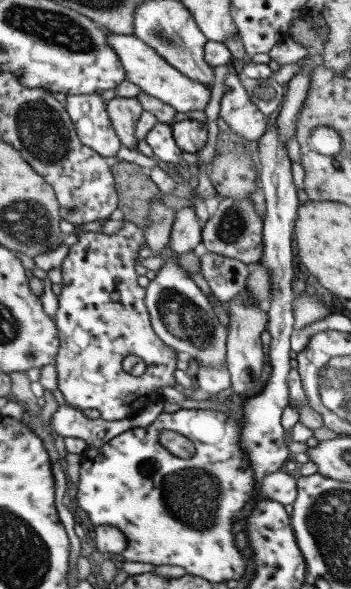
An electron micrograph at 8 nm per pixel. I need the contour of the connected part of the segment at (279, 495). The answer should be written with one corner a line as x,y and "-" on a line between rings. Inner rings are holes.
278,470
263,477
260,490
254,496
255,500
270,498
279,504
291,504
296,497
296,473
286,473

